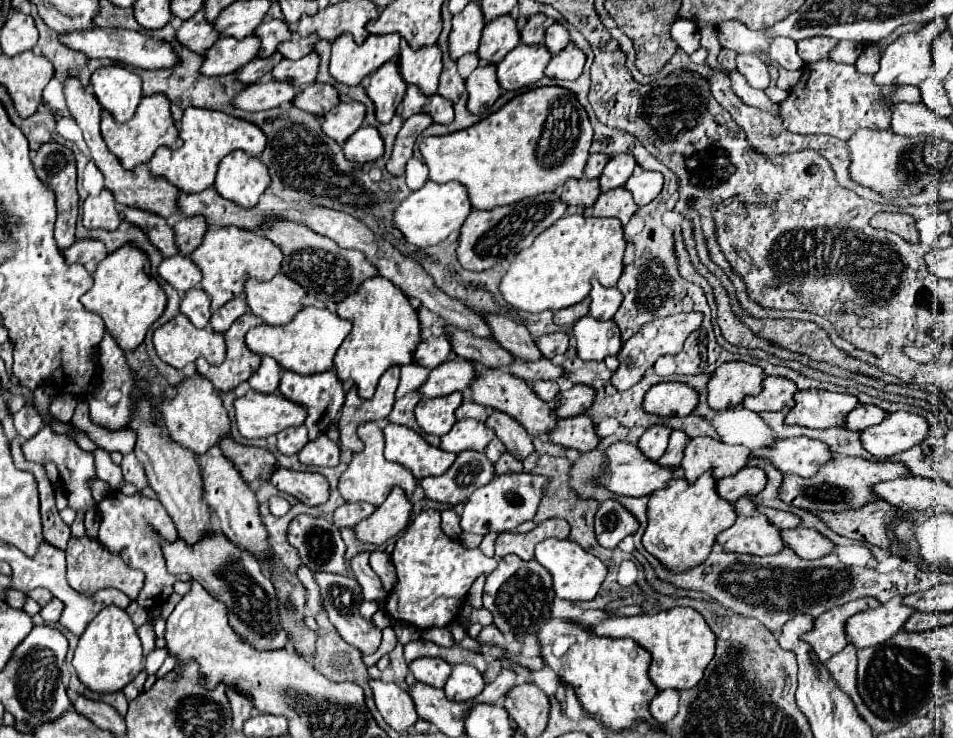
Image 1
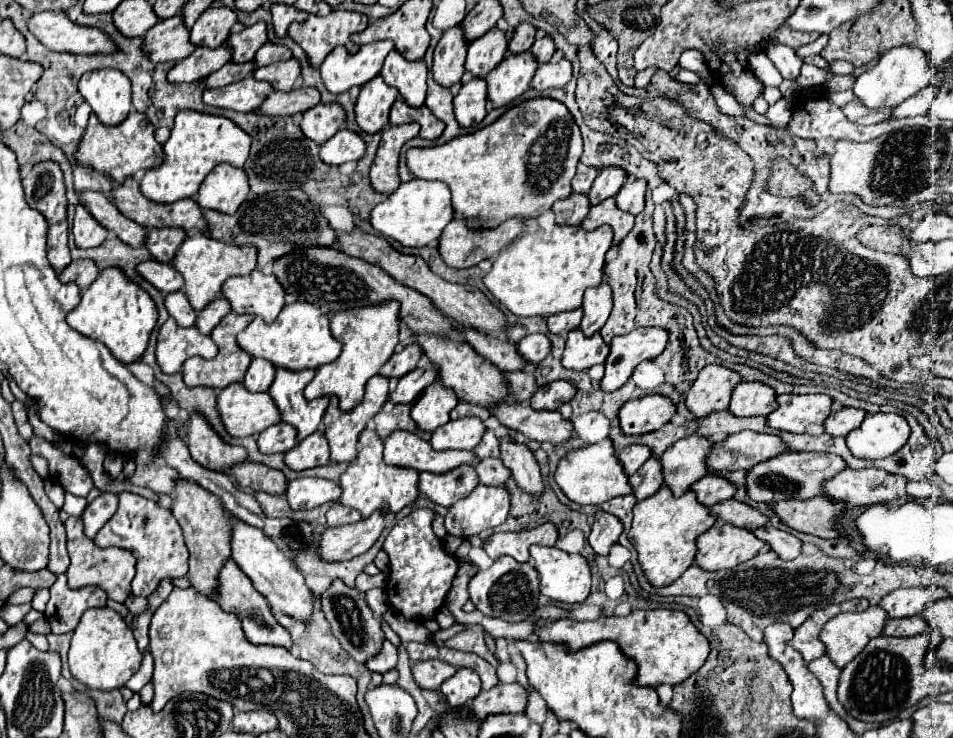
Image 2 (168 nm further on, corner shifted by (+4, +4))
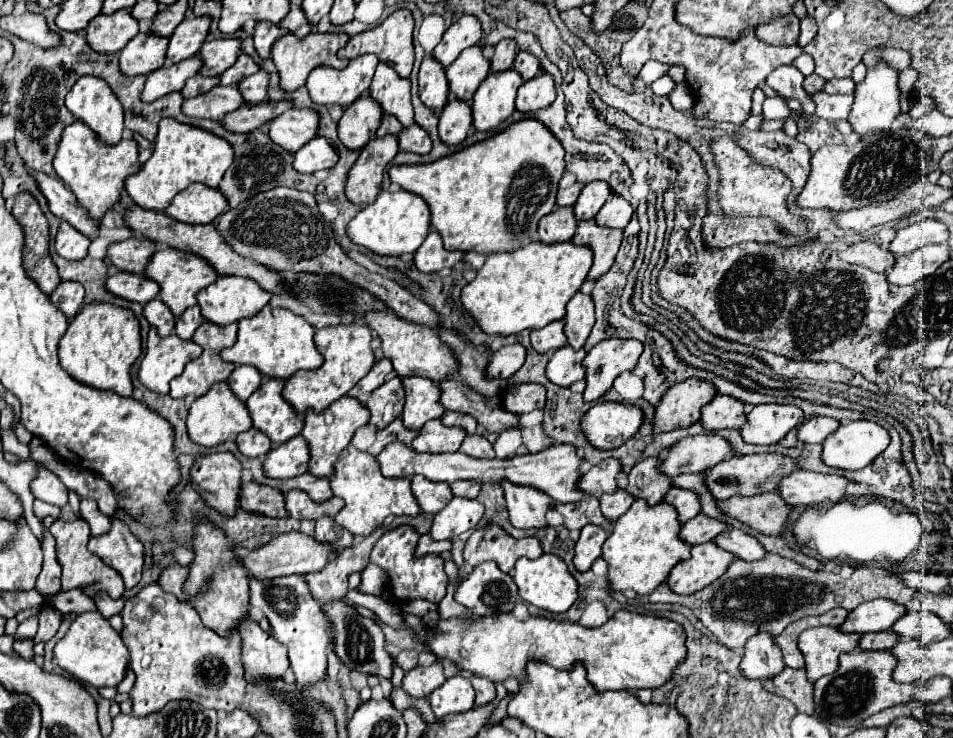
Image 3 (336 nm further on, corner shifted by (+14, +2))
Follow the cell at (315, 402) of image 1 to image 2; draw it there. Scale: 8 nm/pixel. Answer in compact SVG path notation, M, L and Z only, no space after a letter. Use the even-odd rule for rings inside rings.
M276 370L276 378L268 390L280 408L282 420L298 430L298 440L320 430L324 412L328 408L328 396L306 400L304 388L314 378L316 370Z

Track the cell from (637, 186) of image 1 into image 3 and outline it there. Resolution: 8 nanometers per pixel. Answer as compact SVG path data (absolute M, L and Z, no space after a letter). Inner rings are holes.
M612 196L604 206L602 210L596 214L596 224L600 226L606 226L606 228L618 228L618 230L624 230L628 226L632 218L632 206L630 202L626 202L622 196Z

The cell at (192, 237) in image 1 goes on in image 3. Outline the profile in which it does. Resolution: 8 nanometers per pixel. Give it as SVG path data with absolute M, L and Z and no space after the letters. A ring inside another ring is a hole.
M132 236L128 240L110 244L106 256L108 256L108 262L116 266L120 272L142 274L154 252L156 252L156 246L152 240Z

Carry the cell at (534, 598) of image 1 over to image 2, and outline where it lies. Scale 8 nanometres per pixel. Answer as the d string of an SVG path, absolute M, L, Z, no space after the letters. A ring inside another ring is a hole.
M500 556L490 568L480 570L468 586L470 600L474 606L484 614L492 618L502 618L506 622L524 622L528 620L534 610L538 608L538 598L540 598L540 586L538 586L538 572L526 562L520 564L510 556Z

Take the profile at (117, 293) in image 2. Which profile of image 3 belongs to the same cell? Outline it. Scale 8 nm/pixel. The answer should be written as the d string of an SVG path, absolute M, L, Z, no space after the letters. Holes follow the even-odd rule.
M88 304L72 320L60 340L60 366L78 382L98 390L112 390L124 398L132 396L130 366L140 356L140 324L130 310L112 304Z

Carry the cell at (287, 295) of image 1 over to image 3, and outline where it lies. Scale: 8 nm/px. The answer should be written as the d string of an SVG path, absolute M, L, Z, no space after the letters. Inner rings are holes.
M218 276L214 284L202 288L196 296L204 320L214 324L232 324L240 318L258 314L270 300L254 280L240 276Z

